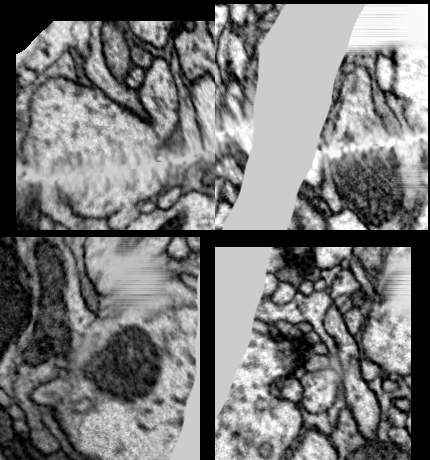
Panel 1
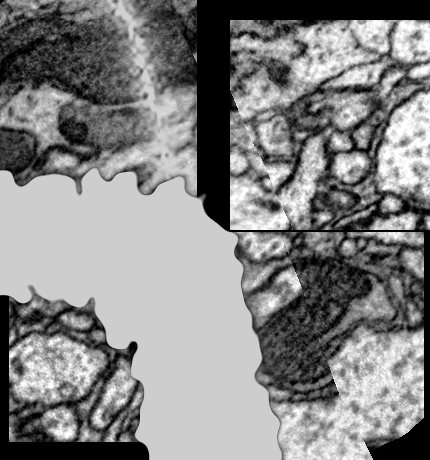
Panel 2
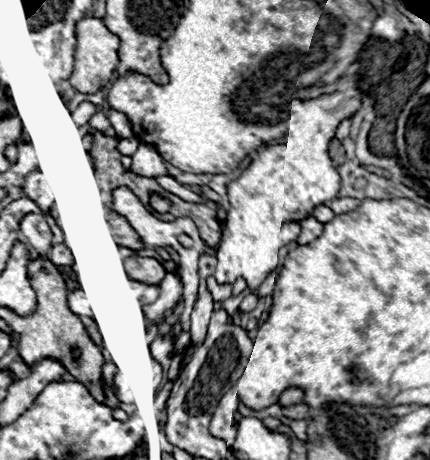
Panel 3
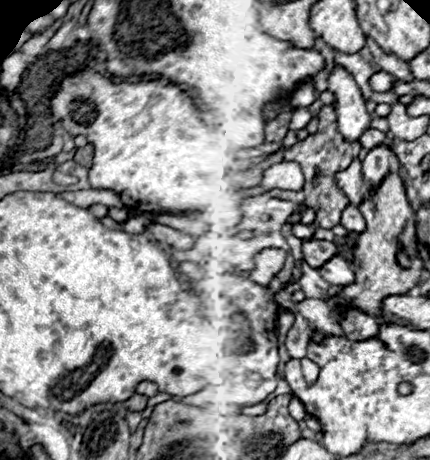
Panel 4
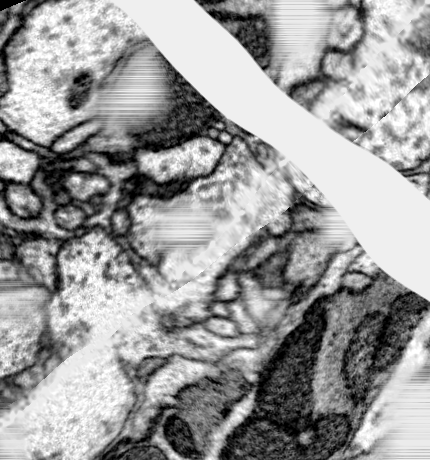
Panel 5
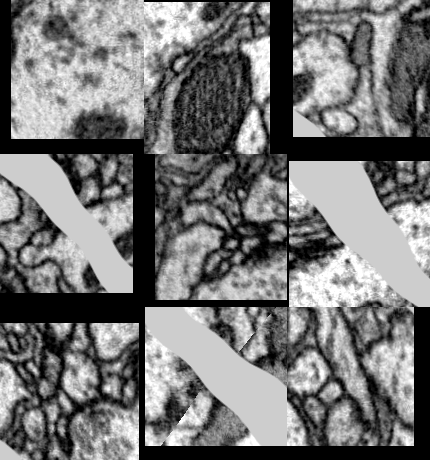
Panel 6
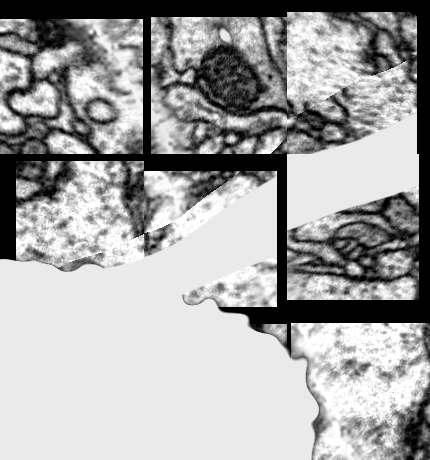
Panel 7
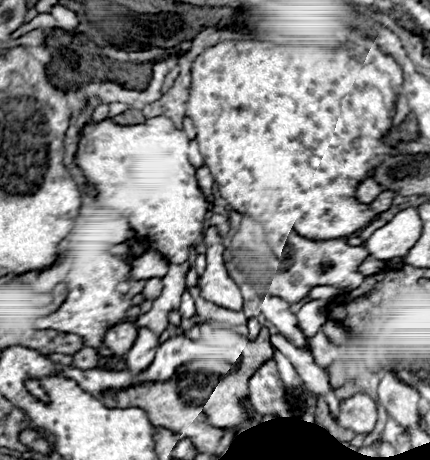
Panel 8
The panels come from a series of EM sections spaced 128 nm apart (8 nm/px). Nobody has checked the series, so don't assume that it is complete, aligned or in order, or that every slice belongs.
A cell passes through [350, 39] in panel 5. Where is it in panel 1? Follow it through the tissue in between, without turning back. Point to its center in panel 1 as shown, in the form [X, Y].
[213, 108]

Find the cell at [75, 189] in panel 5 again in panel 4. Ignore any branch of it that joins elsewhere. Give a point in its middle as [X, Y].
[339, 270]

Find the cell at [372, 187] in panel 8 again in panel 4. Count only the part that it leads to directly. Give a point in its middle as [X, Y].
[146, 388]

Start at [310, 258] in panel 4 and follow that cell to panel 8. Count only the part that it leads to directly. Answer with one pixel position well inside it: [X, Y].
[121, 337]

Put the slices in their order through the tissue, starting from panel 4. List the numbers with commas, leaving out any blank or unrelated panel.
4, 3, 8, 7, 1, 6, 2, 5

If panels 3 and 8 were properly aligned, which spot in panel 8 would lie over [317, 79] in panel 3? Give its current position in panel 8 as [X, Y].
[52, 121]

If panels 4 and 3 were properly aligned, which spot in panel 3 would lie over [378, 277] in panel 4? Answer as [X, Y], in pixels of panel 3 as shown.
[42, 305]

